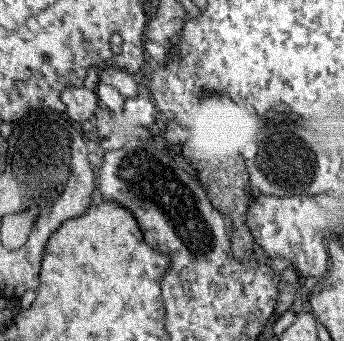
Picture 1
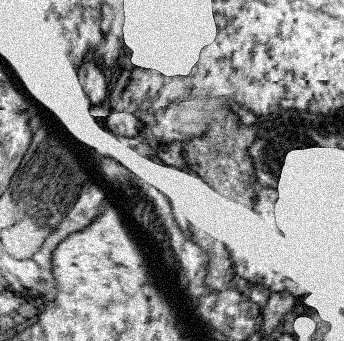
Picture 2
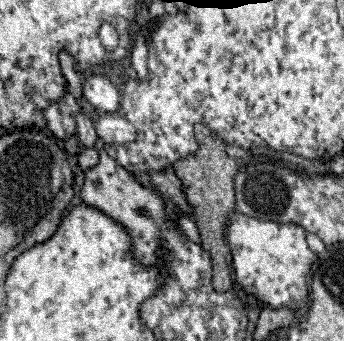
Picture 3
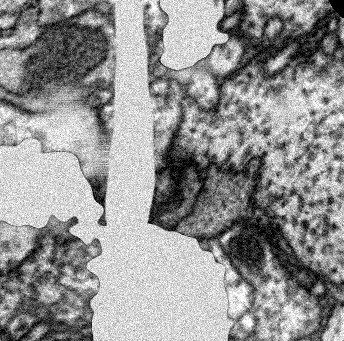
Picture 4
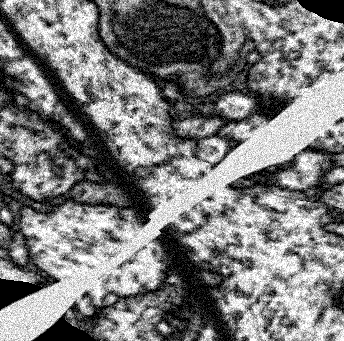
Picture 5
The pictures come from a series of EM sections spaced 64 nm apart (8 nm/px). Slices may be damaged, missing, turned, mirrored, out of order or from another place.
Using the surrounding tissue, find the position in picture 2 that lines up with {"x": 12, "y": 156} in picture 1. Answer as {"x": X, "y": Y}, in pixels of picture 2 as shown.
{"x": 26, "y": 162}

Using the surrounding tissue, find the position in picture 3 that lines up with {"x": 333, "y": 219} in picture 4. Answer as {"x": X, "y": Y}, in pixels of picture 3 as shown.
{"x": 300, "y": 99}

